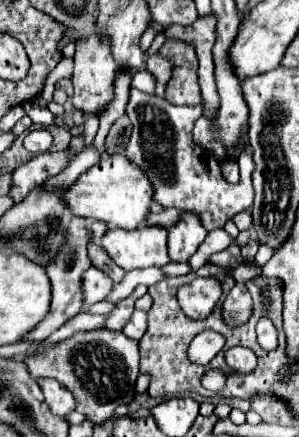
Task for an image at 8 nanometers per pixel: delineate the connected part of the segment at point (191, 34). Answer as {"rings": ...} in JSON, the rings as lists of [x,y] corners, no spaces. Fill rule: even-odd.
{"rings":[[[215,17],[207,19],[197,19],[189,27],[169,27],[165,31],[167,39],[181,39],[183,43],[191,43],[197,51],[199,57],[199,87],[201,95],[207,103],[207,119],[215,119],[211,115],[211,107],[219,109],[219,95],[217,95],[217,85],[215,85],[215,63],[213,63],[213,45],[215,45]]]}

